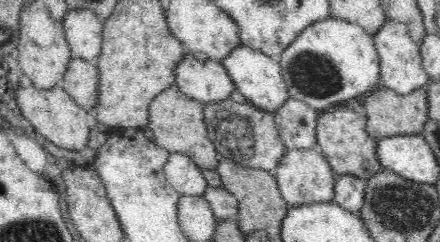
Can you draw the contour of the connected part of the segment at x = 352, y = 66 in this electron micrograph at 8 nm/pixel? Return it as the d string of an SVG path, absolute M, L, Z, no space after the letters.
M329 17L307 25L278 57L290 98L317 110L343 104L380 87L379 62L373 36L357 23Z

